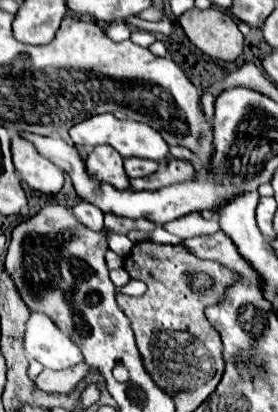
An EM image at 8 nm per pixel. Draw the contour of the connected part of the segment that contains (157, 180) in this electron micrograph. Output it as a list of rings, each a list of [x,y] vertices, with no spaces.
[[[171,158],[169,162],[167,160],[161,162],[157,172],[153,172],[149,176],[143,176],[139,180],[129,180],[131,182],[129,190],[159,190],[163,186],[183,182],[183,180],[191,178],[193,174],[195,174],[195,170],[193,170],[193,166],[189,162]]]

